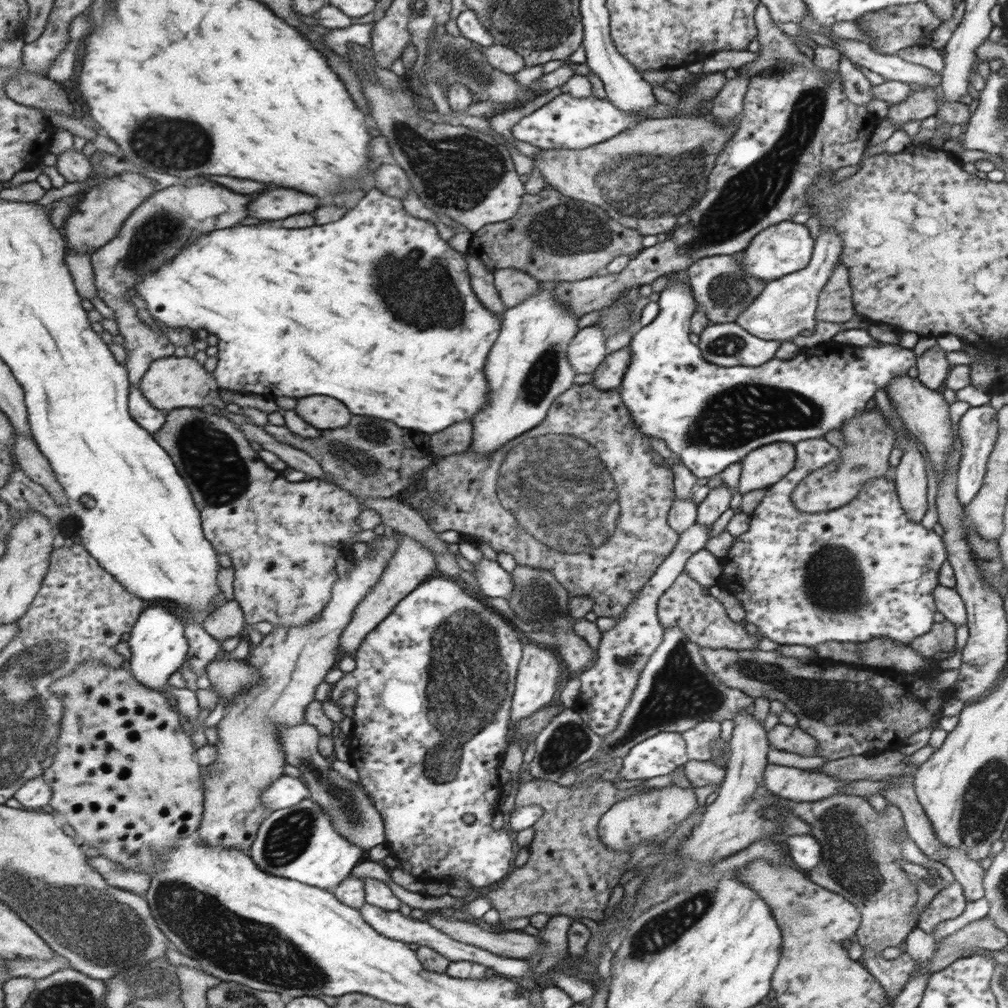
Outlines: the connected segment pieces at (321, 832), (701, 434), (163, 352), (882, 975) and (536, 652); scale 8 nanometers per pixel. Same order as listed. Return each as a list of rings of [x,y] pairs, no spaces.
[[[311,796],[295,806],[276,810],[261,823],[258,838],[252,844],[252,857],[261,867],[261,870],[269,874],[281,875],[285,878],[292,878],[304,882],[310,886],[334,891],[341,882],[349,877],[349,872],[357,864],[357,860],[363,856],[363,849],[342,835],[334,825],[330,814]]]
[[[671,273],[667,279],[670,281],[658,292],[657,316],[648,325],[638,326],[632,332],[628,343],[630,361],[617,390],[620,391],[621,404],[637,423],[638,431],[643,431],[647,438],[663,440],[696,478],[717,476],[726,466],[740,462],[760,446],[779,441],[794,444],[822,438],[830,430],[839,430],[845,420],[863,410],[863,402],[867,402],[879,388],[888,386],[894,376],[906,374],[916,364],[912,349],[879,342],[879,345],[864,347],[837,345],[829,350],[809,347],[790,359],[772,358],[754,367],[717,366],[717,363],[706,360],[700,349],[687,338],[695,304],[686,273]]]
[[[116,318],[119,333],[125,337],[131,389],[139,387],[149,367],[160,358],[173,357],[173,342],[162,331],[147,328],[141,320]]]
[[[863,948],[861,957],[865,966],[868,966],[877,982],[883,987],[888,1004],[892,1005],[914,970],[912,958],[903,950],[894,960],[885,960],[879,954],[866,948]]]
[[[525,644],[525,658],[520,658],[521,670],[516,671],[517,694],[512,698],[512,719],[520,721],[549,704],[555,682],[561,672],[557,658],[549,649]]]

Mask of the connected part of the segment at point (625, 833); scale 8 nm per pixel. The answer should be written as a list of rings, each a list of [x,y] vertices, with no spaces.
[[[693,787],[649,788],[612,804],[601,816],[597,834],[609,849],[631,852],[645,838],[659,836],[667,829],[675,830],[695,808]]]

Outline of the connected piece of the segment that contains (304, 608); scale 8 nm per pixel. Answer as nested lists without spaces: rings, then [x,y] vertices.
[[[206,408],[174,409],[168,413],[165,426],[156,432],[154,437],[172,455],[177,468],[180,470],[180,475],[183,476],[185,482],[188,482],[197,508],[202,514],[205,536],[213,543],[215,550],[219,554],[226,554],[231,558],[235,570],[233,581],[234,600],[241,606],[246,622],[248,624],[271,622],[274,627],[303,627],[315,623],[319,619],[319,615],[323,615],[323,612],[332,601],[333,589],[339,579],[335,566],[337,566],[339,558],[345,554],[345,550],[349,550],[352,547],[352,544],[345,546],[345,543],[350,543],[350,540],[353,540],[353,536],[360,531],[360,526],[357,524],[358,514],[362,510],[359,500],[341,486],[325,479],[312,478],[303,482],[289,482],[286,478],[277,478],[277,480],[265,478],[267,464],[261,460],[259,452],[253,450],[253,446],[249,444],[250,440],[245,436],[245,433],[229,418],[212,413]]]

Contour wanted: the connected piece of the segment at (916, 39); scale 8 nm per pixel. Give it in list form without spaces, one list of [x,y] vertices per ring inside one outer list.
[[[923,1],[886,6],[884,9],[862,14],[853,22],[859,24],[857,27],[863,34],[873,38],[873,43],[870,45],[885,55],[897,54],[897,50],[909,50],[909,46],[929,45],[933,34],[937,34],[937,26],[945,25],[945,22],[941,22]]]

